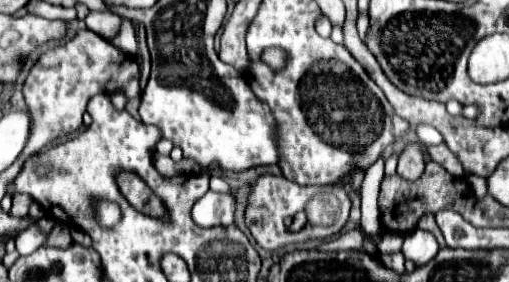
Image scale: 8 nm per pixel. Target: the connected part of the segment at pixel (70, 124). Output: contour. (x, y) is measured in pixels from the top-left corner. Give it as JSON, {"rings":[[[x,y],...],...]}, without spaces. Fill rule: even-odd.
{"rings":[[[83,29],[75,37],[67,39],[61,47],[43,53],[23,85],[23,97],[33,117],[33,133],[29,135],[29,145],[23,149],[21,157],[29,157],[41,151],[53,139],[77,131],[83,123],[81,117],[85,113],[87,101],[97,93],[115,91],[123,91],[127,99],[141,95],[139,65],[137,59],[117,49],[101,35]]]}

